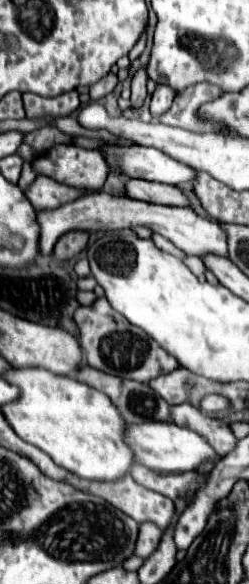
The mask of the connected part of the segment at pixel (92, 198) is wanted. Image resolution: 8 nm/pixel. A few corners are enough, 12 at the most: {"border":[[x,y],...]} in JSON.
{"border":[[85,193],[37,213],[49,255],[73,229],[149,227],[187,255],[227,255],[225,231],[189,207]]}

